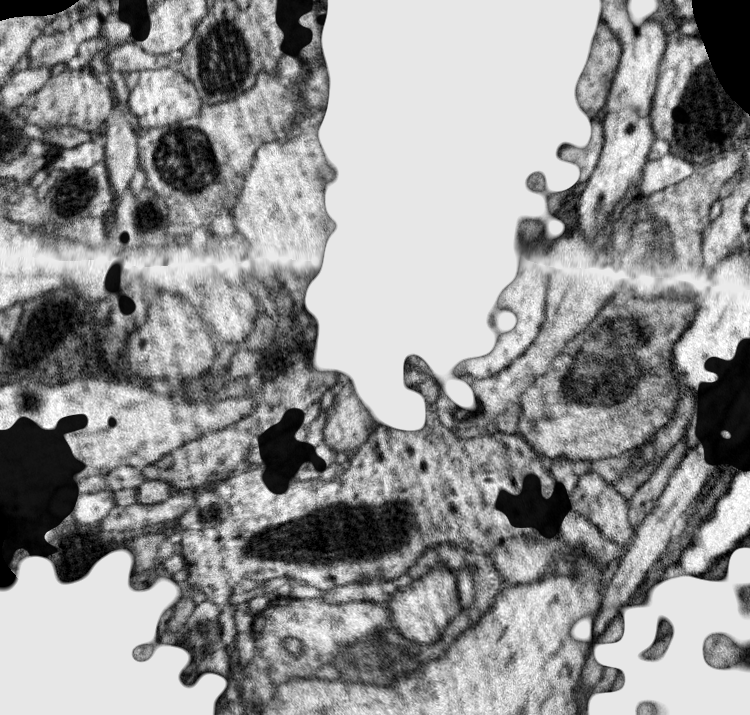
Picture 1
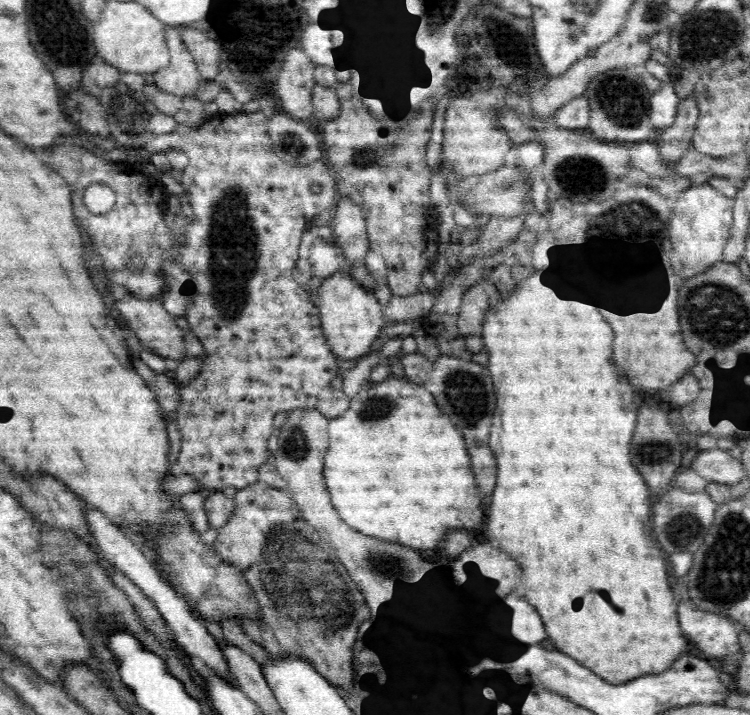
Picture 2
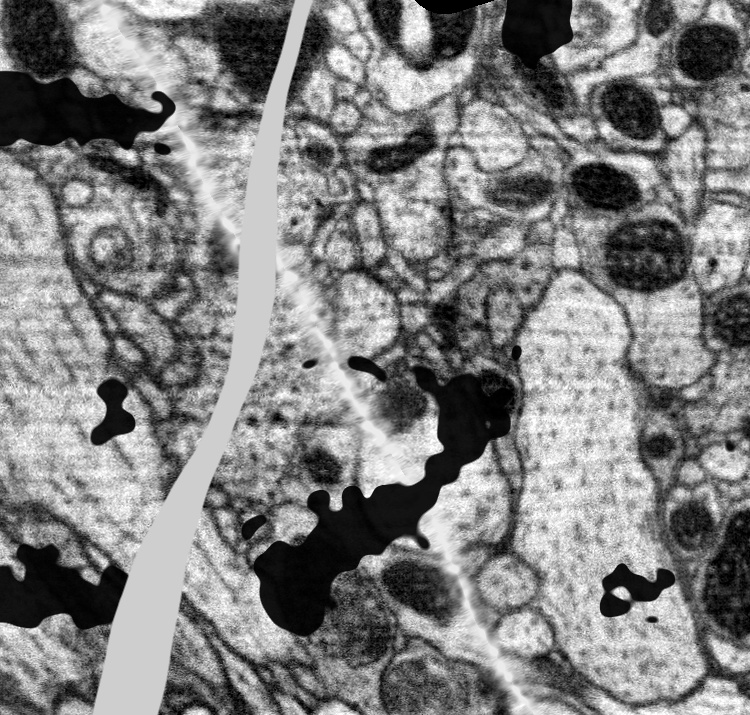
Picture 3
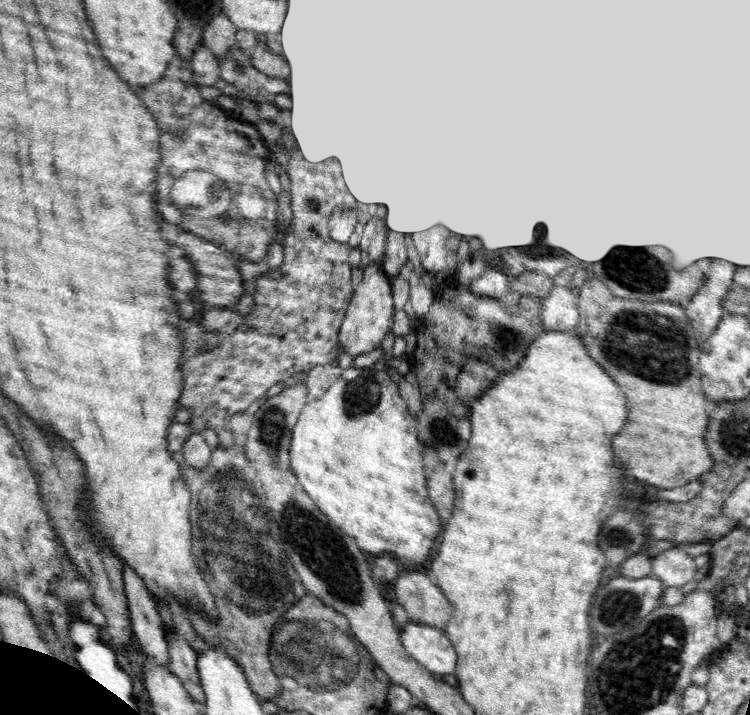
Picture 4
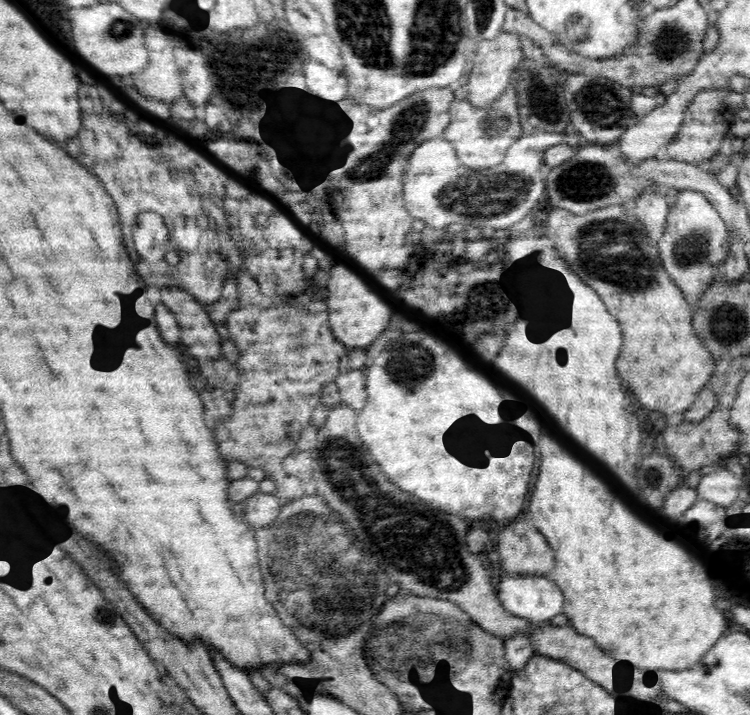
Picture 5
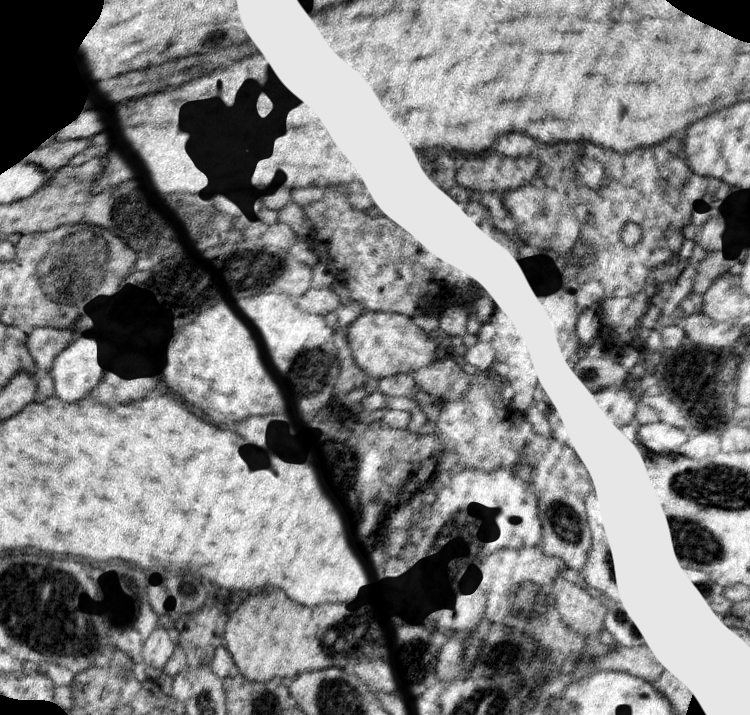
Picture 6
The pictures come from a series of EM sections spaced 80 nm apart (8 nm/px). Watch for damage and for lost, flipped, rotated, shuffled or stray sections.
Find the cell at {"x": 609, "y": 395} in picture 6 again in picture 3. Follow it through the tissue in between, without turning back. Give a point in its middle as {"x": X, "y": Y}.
{"x": 346, "y": 117}

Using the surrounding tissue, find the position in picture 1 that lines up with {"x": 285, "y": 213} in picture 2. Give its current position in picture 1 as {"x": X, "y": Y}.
{"x": 281, "y": 500}

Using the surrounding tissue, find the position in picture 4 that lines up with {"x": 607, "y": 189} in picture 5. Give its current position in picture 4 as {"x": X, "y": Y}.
{"x": 661, "y": 289}

